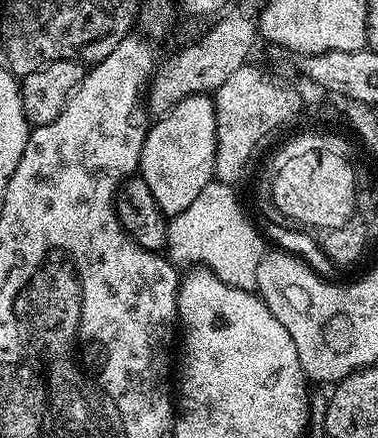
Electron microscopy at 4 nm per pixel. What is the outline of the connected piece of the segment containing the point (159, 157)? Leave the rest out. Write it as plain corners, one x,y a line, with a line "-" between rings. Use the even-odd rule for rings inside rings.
209,94
184,97
177,105
161,117
149,124
144,137
144,149
140,153
137,174
152,189
152,197
156,197
156,205
167,217
184,213
192,200
200,194
200,189
215,178
214,162
216,161
216,109
214,100

